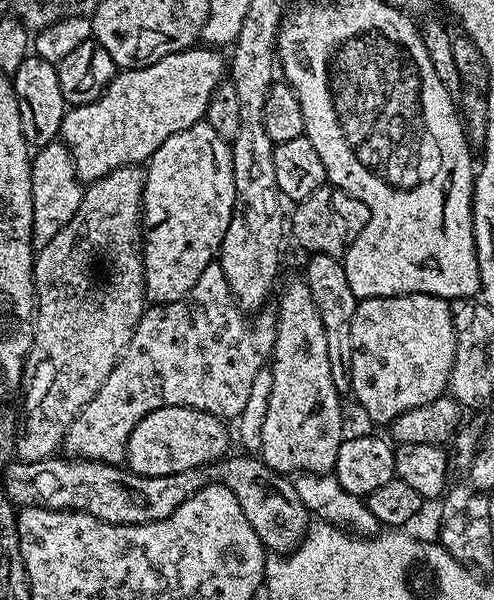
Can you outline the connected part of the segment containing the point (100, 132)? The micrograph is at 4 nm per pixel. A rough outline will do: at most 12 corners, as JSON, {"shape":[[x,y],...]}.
{"shape":[[194,45],[118,70],[59,139],[82,184],[202,122],[226,56]]}

